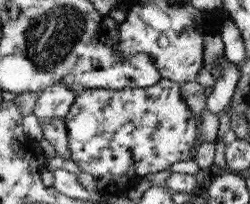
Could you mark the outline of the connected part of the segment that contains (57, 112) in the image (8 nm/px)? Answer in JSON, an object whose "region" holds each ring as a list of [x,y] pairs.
{"region":[[[65,81],[61,84],[53,84],[53,87],[46,88],[40,93],[33,113],[37,116],[41,126],[48,119],[64,120],[69,114],[70,107],[73,106],[74,99],[74,92],[67,88]]]}

